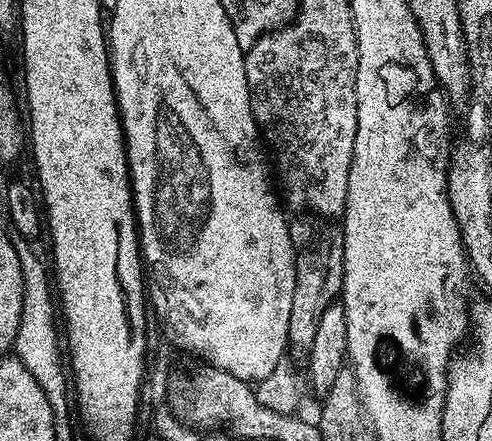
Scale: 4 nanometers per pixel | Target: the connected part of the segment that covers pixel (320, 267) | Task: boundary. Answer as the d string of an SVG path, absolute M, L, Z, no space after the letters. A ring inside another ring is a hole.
M302 216L299 222L290 222L290 239L294 245L296 260L296 292L292 292L292 316L288 324L288 346L291 351L308 352L320 325L324 308L339 301L344 276L344 248L339 227Z

